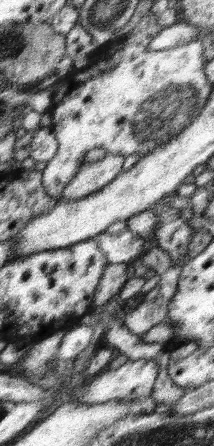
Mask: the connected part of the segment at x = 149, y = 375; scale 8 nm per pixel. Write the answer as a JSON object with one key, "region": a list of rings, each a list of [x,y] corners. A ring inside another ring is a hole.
{"region":[[[140,359],[139,361],[130,360],[122,367],[111,370],[105,369],[104,373],[90,384],[83,395],[79,397],[80,404],[98,404],[108,401],[134,401],[132,414],[142,415],[154,413],[157,402],[152,398],[153,387],[158,376],[158,363],[156,359]]]}

